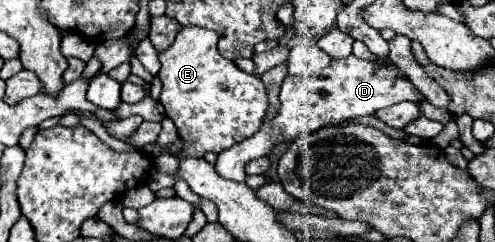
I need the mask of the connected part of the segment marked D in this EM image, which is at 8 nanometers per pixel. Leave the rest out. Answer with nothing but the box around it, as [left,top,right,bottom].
[215,54,425,182]

